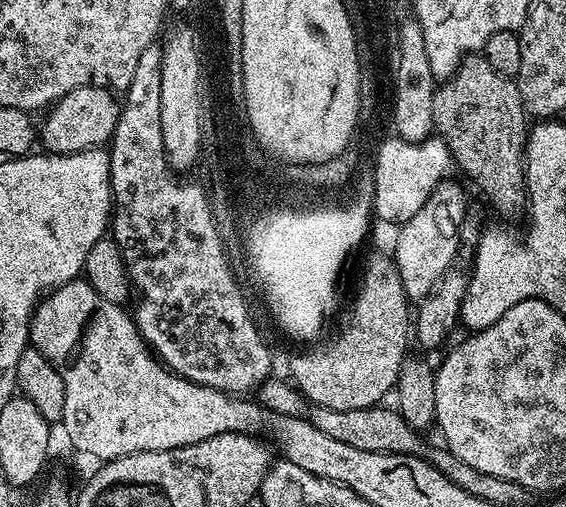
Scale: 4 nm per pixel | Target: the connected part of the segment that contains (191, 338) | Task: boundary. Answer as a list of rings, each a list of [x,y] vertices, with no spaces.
[[[155,43],[147,47],[136,62],[136,71],[132,71],[132,79],[124,90],[124,100],[121,102],[122,110],[116,123],[114,136],[108,142],[110,155],[110,195],[112,198],[112,240],[118,245],[122,258],[126,260],[126,273],[130,276],[133,292],[138,297],[138,306],[132,309],[134,326],[150,346],[150,352],[177,377],[188,379],[197,385],[212,387],[221,393],[231,395],[250,395],[257,390],[259,385],[266,382],[271,376],[270,349],[262,342],[256,326],[250,322],[250,313],[246,310],[246,301],[238,290],[238,281],[230,270],[230,261],[226,258],[226,249],[222,246],[222,237],[218,234],[218,225],[214,222],[215,210],[207,197],[207,190],[202,189],[194,181],[181,181],[179,174],[168,163],[164,151],[164,131],[160,131],[160,69],[162,67],[162,45]]]

